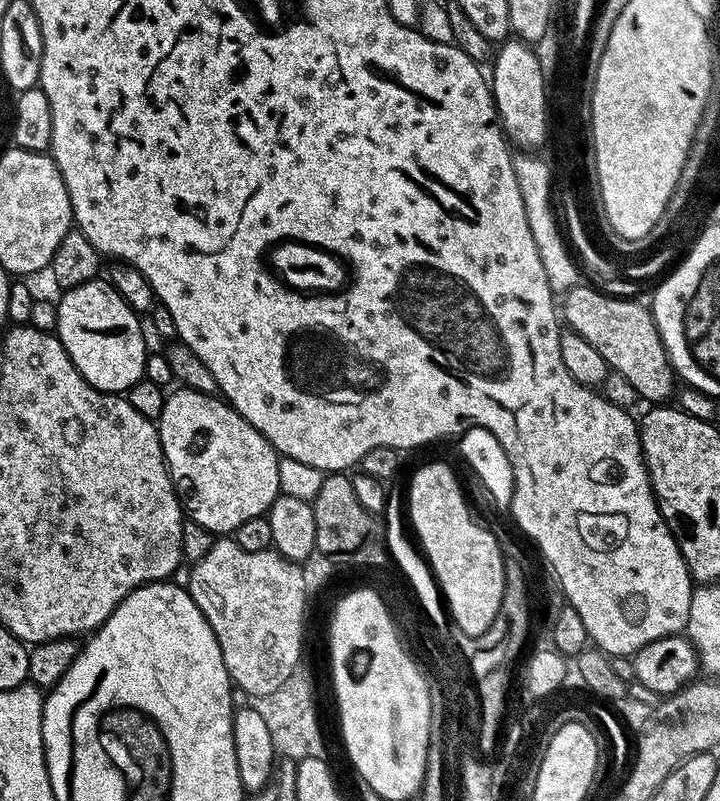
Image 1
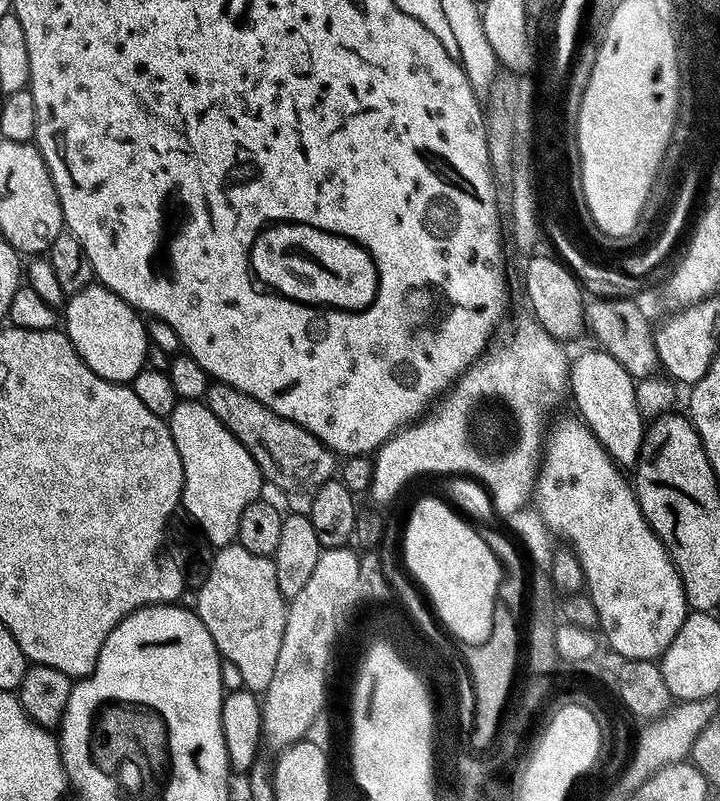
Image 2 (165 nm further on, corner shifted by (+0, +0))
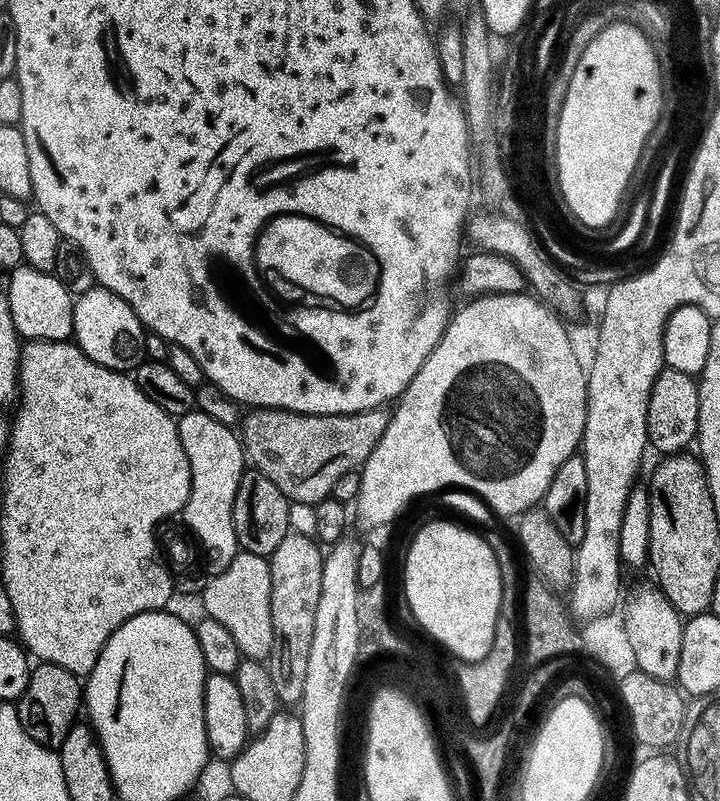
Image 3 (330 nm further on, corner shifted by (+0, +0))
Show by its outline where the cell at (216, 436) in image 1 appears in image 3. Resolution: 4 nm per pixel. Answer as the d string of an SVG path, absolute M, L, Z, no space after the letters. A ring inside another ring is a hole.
M195 410L179 417L176 429L182 438L182 450L186 450L192 475L190 494L184 504L182 519L202 553L202 564L207 575L214 577L222 574L226 566L230 566L238 551L234 528L234 502L235 495L238 494L239 480L246 469L244 445L229 425L214 422L214 418Z

